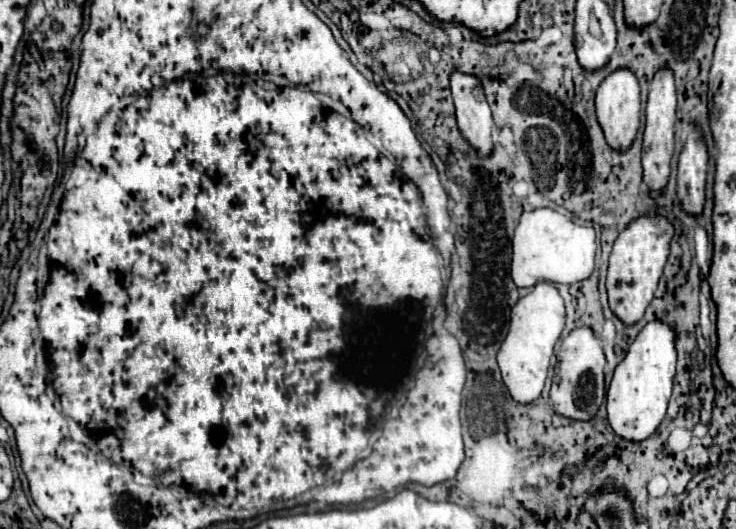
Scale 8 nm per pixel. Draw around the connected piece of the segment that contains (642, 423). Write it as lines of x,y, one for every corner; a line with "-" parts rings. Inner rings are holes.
658,319
650,321
630,345
624,361
616,367
610,389
606,393
606,409
610,427
622,439
644,441
662,423
674,387
678,359
676,339
678,331
672,325

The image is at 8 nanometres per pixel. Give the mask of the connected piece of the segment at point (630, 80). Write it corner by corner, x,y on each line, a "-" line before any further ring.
616,69
600,83
596,91
596,115
610,147
628,149
640,127
640,85
632,69

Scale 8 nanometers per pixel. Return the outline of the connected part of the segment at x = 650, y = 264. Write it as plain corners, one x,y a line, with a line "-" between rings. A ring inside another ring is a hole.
640,215
634,221
630,221
628,227
618,235
610,255
606,289
610,309
626,325
634,325
644,317
644,311
658,287
658,279
662,277
672,237
674,225
666,215

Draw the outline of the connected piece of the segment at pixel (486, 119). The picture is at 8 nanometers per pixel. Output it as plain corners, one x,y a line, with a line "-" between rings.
454,71
450,77
450,91
454,97
456,119
462,135
470,141
478,155
488,155
494,145
494,121
480,79
476,75

